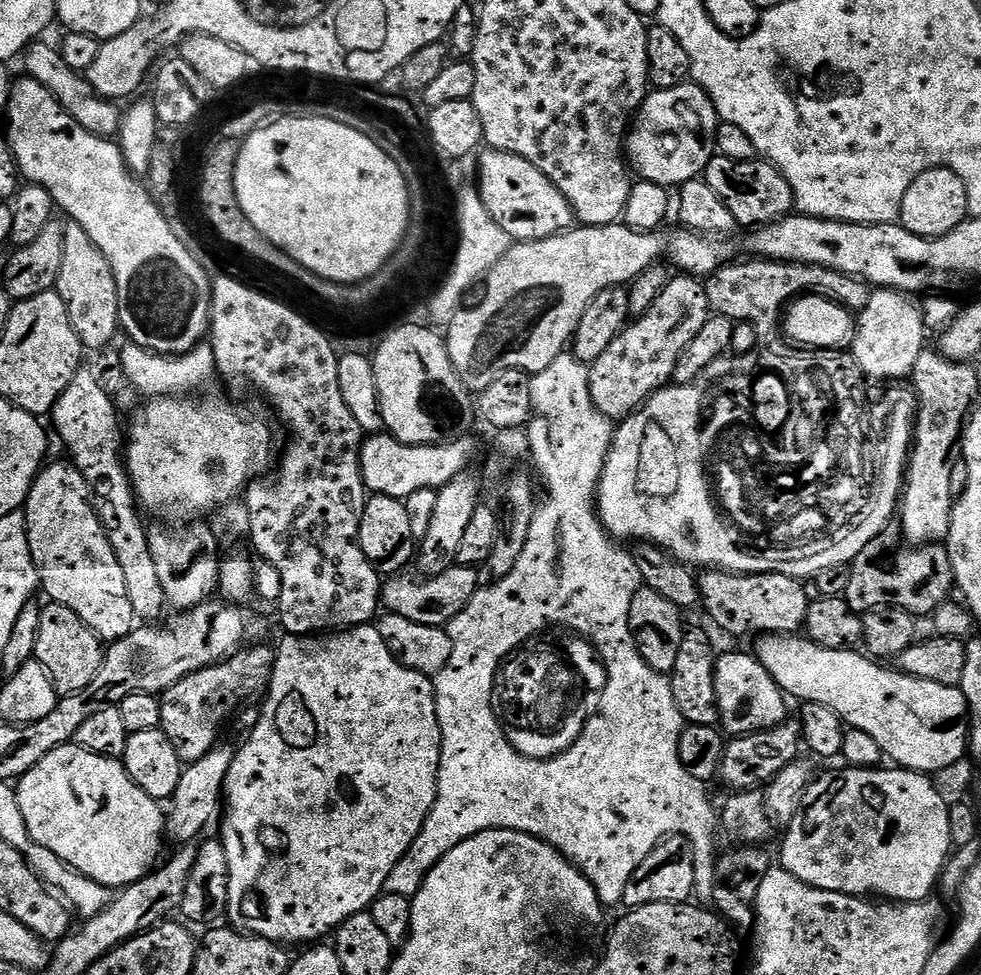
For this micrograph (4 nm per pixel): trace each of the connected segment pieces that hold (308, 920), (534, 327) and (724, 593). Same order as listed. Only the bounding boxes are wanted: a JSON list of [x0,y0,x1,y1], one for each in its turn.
[[222,623,442,946],[446,222,661,394],[699,570,810,636]]

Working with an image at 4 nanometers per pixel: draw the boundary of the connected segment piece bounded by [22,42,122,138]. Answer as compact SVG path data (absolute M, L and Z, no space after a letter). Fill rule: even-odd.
M37 42L28 45L23 53L24 68L31 79L42 82L56 95L56 101L62 105L65 112L71 114L87 132L93 132L96 136L112 138L119 133L122 112L113 101L105 100L103 96L96 95L96 91L88 85L87 79L81 73L76 72L70 66L64 64L59 51L45 42Z

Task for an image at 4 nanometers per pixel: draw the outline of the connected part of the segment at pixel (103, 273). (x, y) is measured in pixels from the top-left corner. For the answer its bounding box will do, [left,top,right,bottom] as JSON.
[55,223,121,349]

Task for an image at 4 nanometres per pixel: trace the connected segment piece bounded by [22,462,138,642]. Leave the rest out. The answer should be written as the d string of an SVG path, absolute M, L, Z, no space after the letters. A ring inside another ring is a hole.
M45 463L36 475L22 511L28 523L30 554L40 575L40 588L48 595L47 599L53 604L61 604L74 610L74 614L78 614L78 618L82 618L86 626L96 631L101 641L111 642L126 638L126 634L130 634L132 629L137 627L138 617L134 614L134 606L130 606L126 577L122 574L118 558L115 557L114 546L110 546L110 538L106 538L100 515L96 513L92 489L75 464Z

